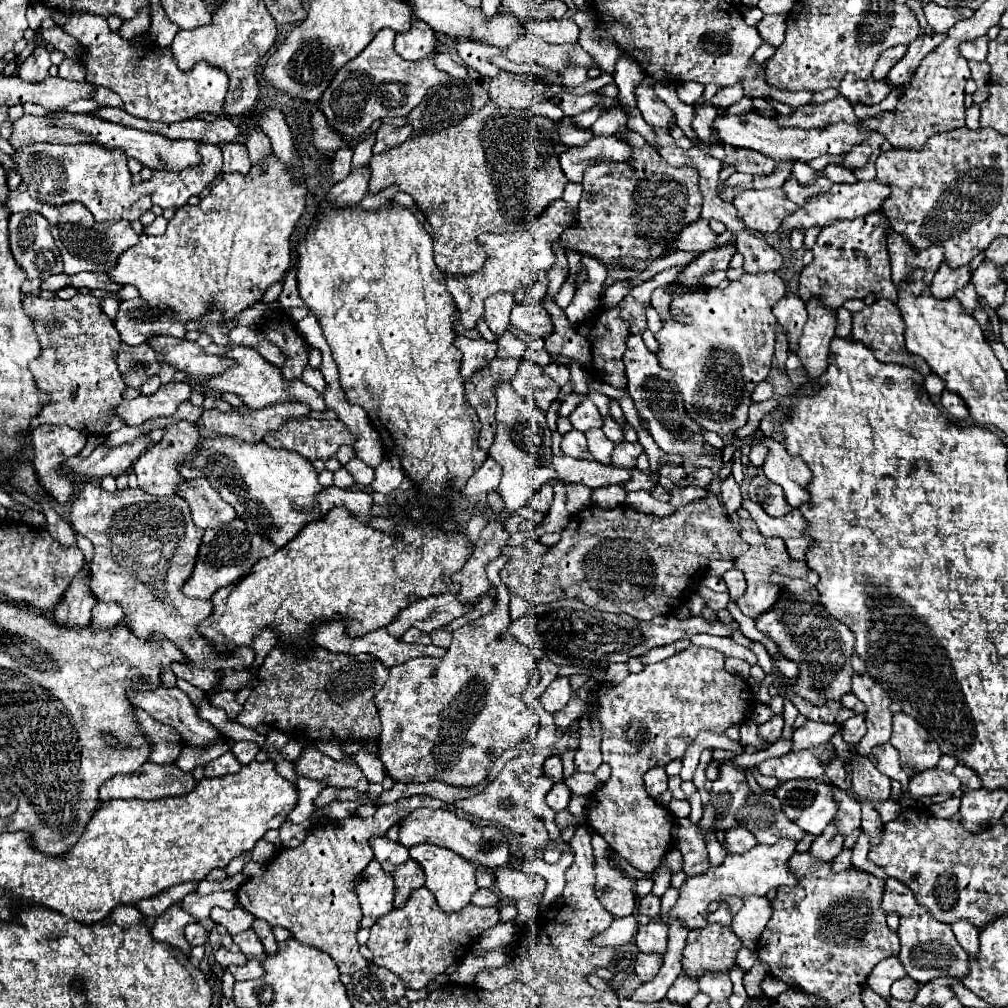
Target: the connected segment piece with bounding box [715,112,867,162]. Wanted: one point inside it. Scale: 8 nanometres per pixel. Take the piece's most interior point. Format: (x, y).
(750, 130)

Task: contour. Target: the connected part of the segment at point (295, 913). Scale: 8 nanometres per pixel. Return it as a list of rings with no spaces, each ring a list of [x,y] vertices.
[[[409,796],[399,798],[393,804],[379,806],[369,818],[349,816],[317,824],[297,848],[281,848],[267,864],[263,876],[247,878],[237,890],[237,902],[255,918],[267,920],[271,926],[283,926],[295,936],[295,940],[327,952],[341,974],[355,974],[367,966],[367,960],[359,954],[359,944],[355,940],[361,910],[353,890],[353,880],[373,858],[369,838],[385,836],[393,824],[399,824],[403,816],[421,806],[449,808],[445,802],[429,796]]]

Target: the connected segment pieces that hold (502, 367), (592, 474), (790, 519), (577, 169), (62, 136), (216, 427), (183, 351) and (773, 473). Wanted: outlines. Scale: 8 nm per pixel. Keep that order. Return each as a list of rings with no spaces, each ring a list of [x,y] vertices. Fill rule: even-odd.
[[[493,358],[487,364],[487,368],[481,368],[471,376],[471,380],[465,382],[465,398],[477,410],[477,416],[483,426],[479,434],[479,446],[483,450],[487,450],[493,444],[493,436],[497,430],[495,386],[509,382],[515,376],[519,364],[521,364],[519,358],[507,358],[507,360]]]
[[[553,456],[553,468],[559,472],[563,482],[585,484],[589,488],[599,486],[623,486],[633,476],[633,468],[611,468],[597,460],[583,460],[571,456]]]
[[[743,500],[741,506],[749,510],[763,536],[777,536],[785,542],[791,560],[805,560],[807,548],[811,546],[811,538],[805,534],[807,520],[803,520],[803,514],[799,510],[791,510],[787,516],[771,518],[767,516],[767,512],[763,512],[763,508],[759,508],[751,500]]]
[[[595,136],[591,142],[577,148],[567,148],[559,156],[559,164],[569,182],[581,182],[585,168],[599,164],[599,160],[631,160],[631,144],[627,144],[627,140],[619,140],[617,136]]]
[[[29,116],[13,122],[13,136],[9,138],[9,144],[13,148],[23,148],[35,142],[49,142],[49,144],[79,144],[87,142],[89,138],[81,132],[69,130],[69,128],[57,128],[53,126],[45,116]]]
[[[277,404],[261,410],[241,408],[239,412],[205,410],[201,422],[209,436],[235,436],[237,440],[259,444],[269,432],[279,430],[285,420],[305,416],[307,412],[307,404]]]
[[[155,336],[149,340],[149,344],[157,352],[159,362],[165,360],[189,376],[215,376],[235,364],[227,356],[205,354],[197,342],[189,342],[185,338],[179,340],[173,336]]]
[[[757,436],[755,440],[749,440],[749,444],[755,444],[755,442],[765,442],[769,446],[769,456],[763,464],[763,472],[767,480],[783,488],[791,508],[799,508],[801,504],[805,504],[809,500],[807,484],[811,482],[811,472],[803,464],[803,460],[789,456],[787,450],[773,438]]]

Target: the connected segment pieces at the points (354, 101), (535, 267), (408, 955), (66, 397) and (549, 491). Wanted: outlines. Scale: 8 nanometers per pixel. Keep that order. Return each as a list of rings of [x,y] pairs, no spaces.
[[[383,28],[355,60],[347,62],[335,74],[333,82],[321,96],[321,112],[347,144],[359,142],[375,120],[385,116],[409,116],[409,112],[421,104],[429,88],[445,84],[451,78],[435,66],[439,50],[427,54],[423,60],[409,62],[395,52],[393,40],[395,32],[391,28]]]
[[[555,200],[555,204],[549,204],[547,210],[533,220],[531,226],[527,226],[521,232],[513,234],[479,234],[479,246],[485,250],[485,264],[479,272],[467,274],[467,276],[451,276],[445,280],[447,290],[455,298],[455,304],[459,308],[459,320],[461,324],[471,330],[477,326],[477,320],[483,318],[485,298],[499,294],[499,292],[511,292],[515,294],[519,286],[529,288],[539,270],[549,270],[553,266],[553,242],[561,236],[565,228],[569,228],[575,220],[575,212],[569,210],[569,206],[563,200]]]
[[[417,888],[411,892],[403,908],[393,908],[371,926],[367,946],[373,952],[373,962],[377,966],[389,968],[401,976],[407,988],[417,990],[443,974],[451,962],[461,960],[473,948],[477,936],[495,924],[499,924],[497,908],[479,908],[469,904],[459,912],[447,914],[437,906],[427,888]]]
[[[75,294],[69,300],[61,298],[41,298],[41,296],[25,296],[23,298],[23,310],[33,320],[35,332],[41,342],[41,356],[29,364],[37,384],[41,390],[45,390],[51,400],[43,406],[43,410],[37,416],[37,424],[55,424],[55,426],[69,426],[83,434],[91,436],[103,436],[107,432],[119,430],[127,426],[117,414],[115,408],[125,400],[125,380],[115,364],[115,354],[123,342],[119,342],[119,332],[113,326],[111,318],[101,308],[101,298],[95,298],[93,294]]]
[[[545,484],[543,488],[539,488],[529,500],[529,506],[541,514],[549,514],[551,504],[553,504],[553,486],[551,484]]]

